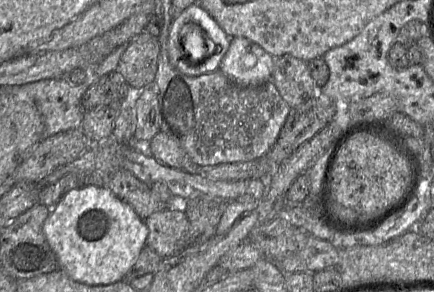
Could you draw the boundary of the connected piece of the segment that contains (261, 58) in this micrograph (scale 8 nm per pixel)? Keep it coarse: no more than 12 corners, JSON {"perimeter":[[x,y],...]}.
{"perimeter":[[231,38],[219,70],[240,87],[272,81],[274,58]]}

